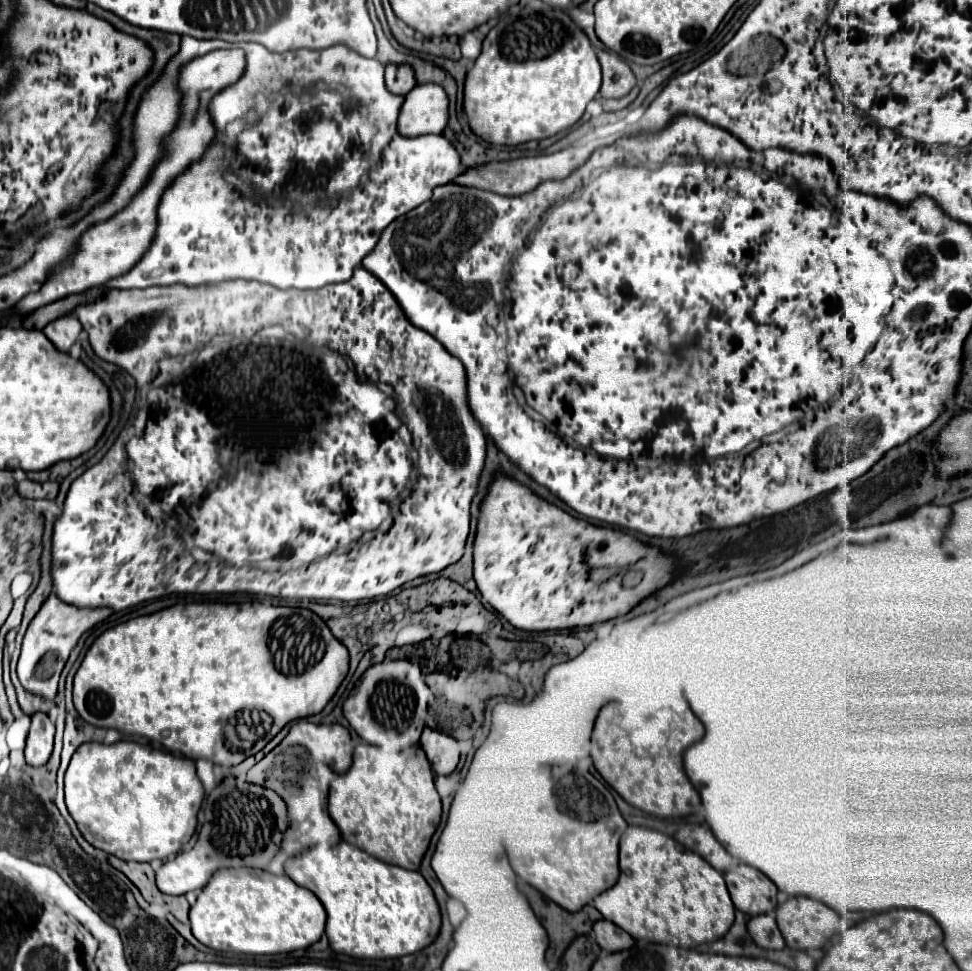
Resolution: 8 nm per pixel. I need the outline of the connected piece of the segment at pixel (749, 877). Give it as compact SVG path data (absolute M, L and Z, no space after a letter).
M736 865L724 873L724 879L736 909L742 913L762 915L776 909L778 889L762 871L748 865Z

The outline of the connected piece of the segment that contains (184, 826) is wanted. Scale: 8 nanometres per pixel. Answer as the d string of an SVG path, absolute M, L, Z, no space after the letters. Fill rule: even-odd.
M118 741L112 745L106 743L80 745L68 765L64 777L64 793L66 807L72 819L76 821L78 829L84 833L84 837L94 847L126 861L152 861L176 855L182 849L182 843L186 843L194 835L198 823L196 815L204 801L204 787L196 775L192 759L142 747L132 741ZM66 779L68 783L74 785L72 789L70 787L66 789Z

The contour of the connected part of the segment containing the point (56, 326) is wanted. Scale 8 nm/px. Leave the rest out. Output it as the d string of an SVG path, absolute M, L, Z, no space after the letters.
M64 315L64 317L58 317L58 319L50 321L42 331L60 351L68 351L72 347L72 343L78 339L78 335L82 331L82 325L76 317Z

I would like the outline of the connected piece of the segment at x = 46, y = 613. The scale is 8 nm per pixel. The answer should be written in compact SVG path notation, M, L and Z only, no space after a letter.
M52 591L52 595L44 601L42 609L36 613L36 617L30 621L28 631L24 635L22 653L18 659L18 677L22 685L36 695L42 695L46 699L54 699L58 691L58 679L64 669L64 663L68 661L70 651L76 647L82 633L92 629L96 623L104 621L112 615L112 609L108 607L96 607L96 609L84 609L70 603L64 603L58 599L58 595Z

